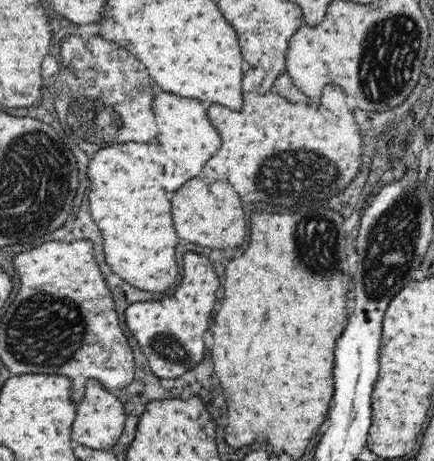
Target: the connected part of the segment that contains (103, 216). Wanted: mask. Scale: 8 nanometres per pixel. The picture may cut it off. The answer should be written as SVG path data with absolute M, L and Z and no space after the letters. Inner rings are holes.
M121 143L96 151L88 163L88 205L102 231L106 263L120 279L144 291L164 291L178 279L174 253L178 235L174 233L166 191L156 183L166 159L160 155L154 143Z

